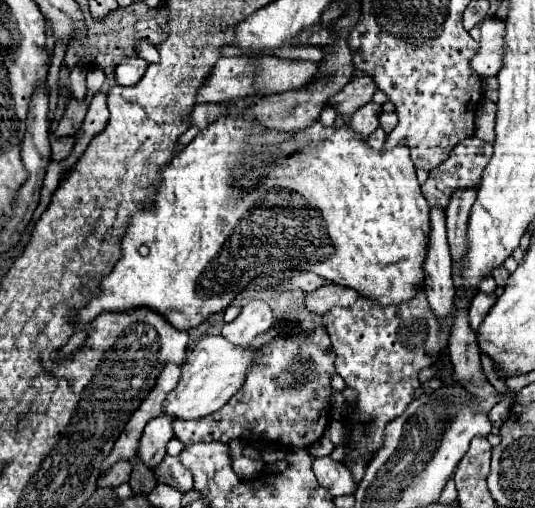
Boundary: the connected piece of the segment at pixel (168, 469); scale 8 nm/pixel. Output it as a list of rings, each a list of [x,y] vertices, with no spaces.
[[[166,455],[160,463],[160,467],[154,469],[154,475],[158,479],[158,483],[166,483],[166,485],[172,485],[180,491],[190,491],[192,485],[194,485],[194,479],[192,479],[192,473],[180,463],[178,457],[170,457]]]

